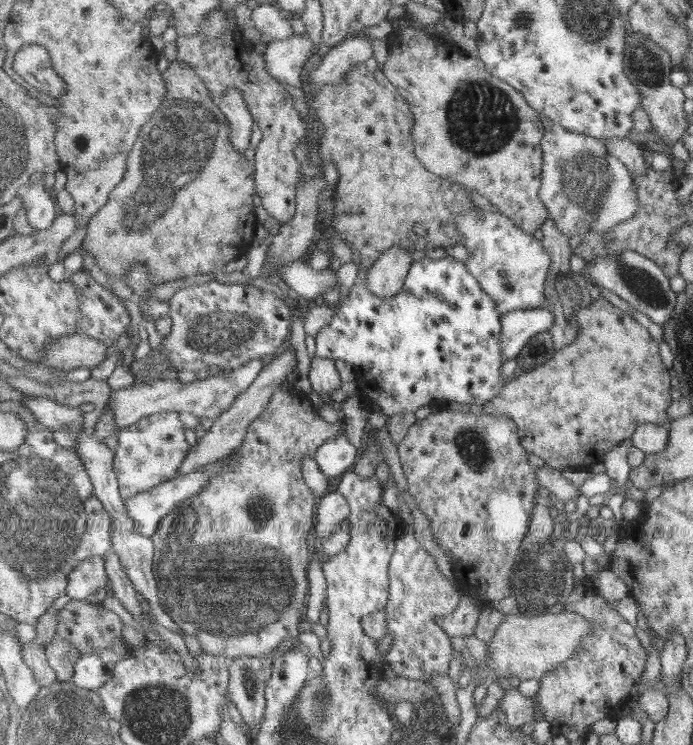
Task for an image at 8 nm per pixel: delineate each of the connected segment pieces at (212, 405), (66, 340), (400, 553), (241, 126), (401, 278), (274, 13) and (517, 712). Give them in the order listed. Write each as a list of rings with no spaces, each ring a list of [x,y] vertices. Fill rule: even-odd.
[[[255,359],[247,362],[239,369],[223,369],[223,373],[210,375],[207,379],[197,379],[192,383],[185,383],[169,379],[159,379],[151,384],[132,383],[127,388],[111,392],[106,404],[114,412],[117,430],[138,424],[143,418],[152,416],[155,412],[185,411],[193,415],[215,420],[237,400],[238,394],[248,389],[260,372],[268,365],[270,359]]]
[[[79,332],[53,340],[47,346],[47,352],[45,352],[42,362],[64,371],[81,368],[93,370],[93,368],[101,366],[112,351],[113,348],[107,346],[103,341],[99,341],[87,333]]]
[[[409,533],[395,542],[395,552],[390,562],[390,581],[391,598],[385,610],[393,642],[386,654],[388,667],[397,676],[414,680],[430,680],[435,673],[449,674],[449,666],[453,666],[457,652],[451,648],[451,638],[434,623],[433,618],[456,612],[463,593],[449,582],[449,578],[439,570],[435,558],[428,556],[423,546]]]
[[[231,88],[219,105],[230,123],[230,144],[235,151],[245,152],[250,147],[256,123],[246,95],[239,88]]]
[[[393,246],[387,250],[375,265],[367,270],[366,286],[379,298],[393,298],[405,286],[411,268],[414,266],[411,251],[405,246]]]
[[[271,3],[253,8],[251,19],[253,26],[259,32],[265,36],[272,37],[272,39],[283,40],[295,34],[289,20],[285,20],[283,14],[279,12],[279,8]]]
[[[516,689],[505,692],[498,707],[505,709],[508,722],[513,728],[521,728],[527,722],[533,724],[540,717],[537,702],[532,698],[525,697]]]

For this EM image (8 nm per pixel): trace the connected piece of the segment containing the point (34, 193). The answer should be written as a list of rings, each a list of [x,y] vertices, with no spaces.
[[[43,180],[27,186],[21,192],[20,197],[27,222],[35,232],[53,226],[53,222],[55,222],[55,218],[60,211],[54,191],[52,189],[48,190]]]

